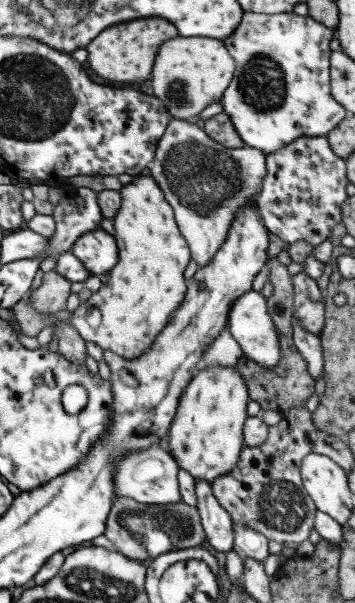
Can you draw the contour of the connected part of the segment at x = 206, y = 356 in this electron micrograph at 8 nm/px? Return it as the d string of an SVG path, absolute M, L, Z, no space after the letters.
M222 328L216 338L209 341L209 346L202 352L200 361L195 365L193 373L211 365L233 367L242 355L237 341L230 335L229 329Z

